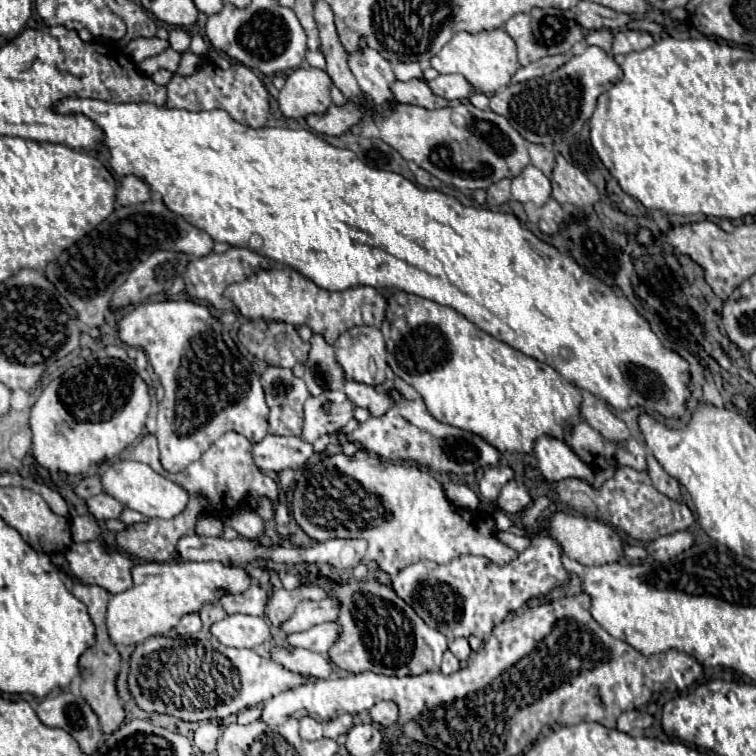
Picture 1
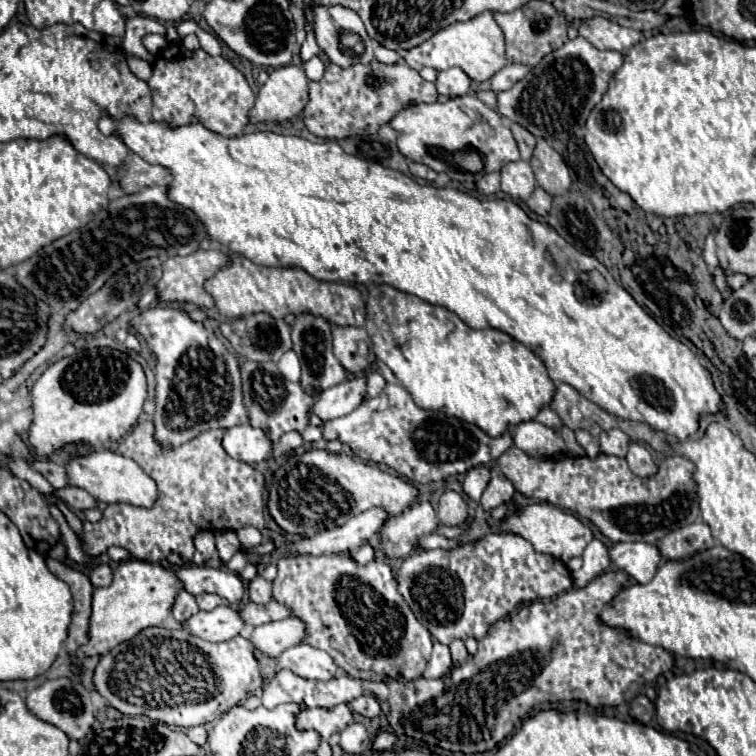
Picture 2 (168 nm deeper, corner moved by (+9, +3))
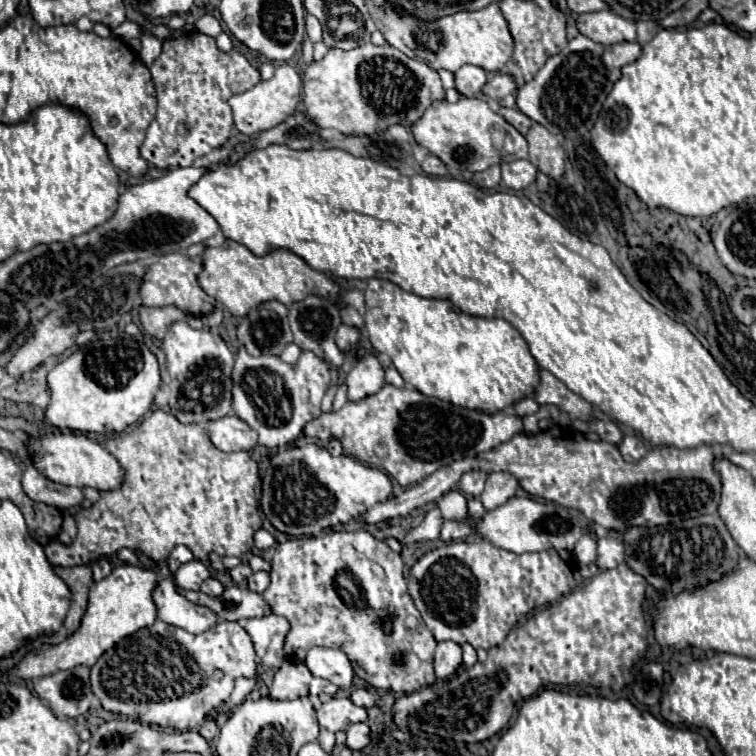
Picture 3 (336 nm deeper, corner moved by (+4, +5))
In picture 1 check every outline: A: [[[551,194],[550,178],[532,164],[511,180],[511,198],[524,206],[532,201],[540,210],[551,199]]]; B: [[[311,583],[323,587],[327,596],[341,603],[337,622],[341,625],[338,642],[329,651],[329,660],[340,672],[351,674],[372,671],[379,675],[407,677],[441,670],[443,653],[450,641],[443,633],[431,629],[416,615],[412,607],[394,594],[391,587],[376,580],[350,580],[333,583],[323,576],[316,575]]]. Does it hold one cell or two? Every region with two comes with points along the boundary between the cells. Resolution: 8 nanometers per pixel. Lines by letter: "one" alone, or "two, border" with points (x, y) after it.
A: one
B: one

